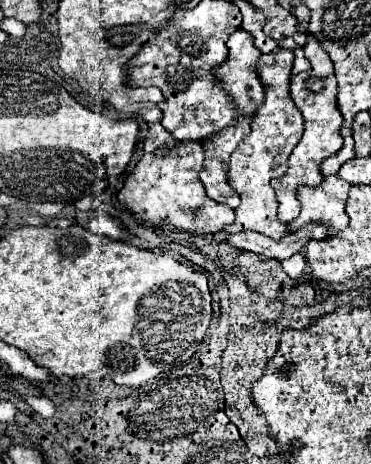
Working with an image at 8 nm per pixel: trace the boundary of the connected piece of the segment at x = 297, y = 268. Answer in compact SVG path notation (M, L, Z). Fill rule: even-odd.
M294 254L292 258L288 258L288 260L282 262L282 268L284 268L284 272L286 272L290 278L298 278L298 276L302 274L304 266L306 266L306 258L304 258L302 254Z

